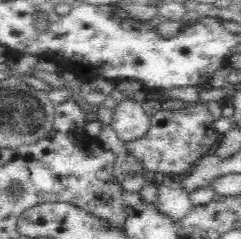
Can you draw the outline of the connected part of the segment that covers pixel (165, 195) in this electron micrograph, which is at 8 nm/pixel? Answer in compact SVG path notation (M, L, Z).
M181 183L161 184L157 188L157 201L152 205L171 221L179 221L192 209L190 195L181 188Z

